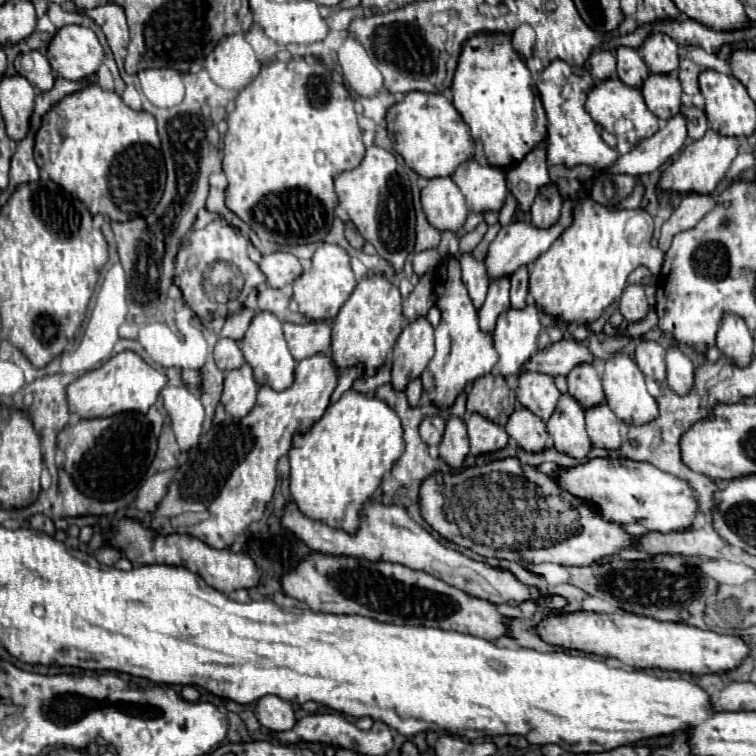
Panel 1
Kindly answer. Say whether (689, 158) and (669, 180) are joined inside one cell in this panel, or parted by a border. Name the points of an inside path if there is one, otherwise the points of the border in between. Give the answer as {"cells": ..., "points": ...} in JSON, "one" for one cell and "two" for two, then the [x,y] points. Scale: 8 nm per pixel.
{"cells":"one","points":[[669,178]]}

